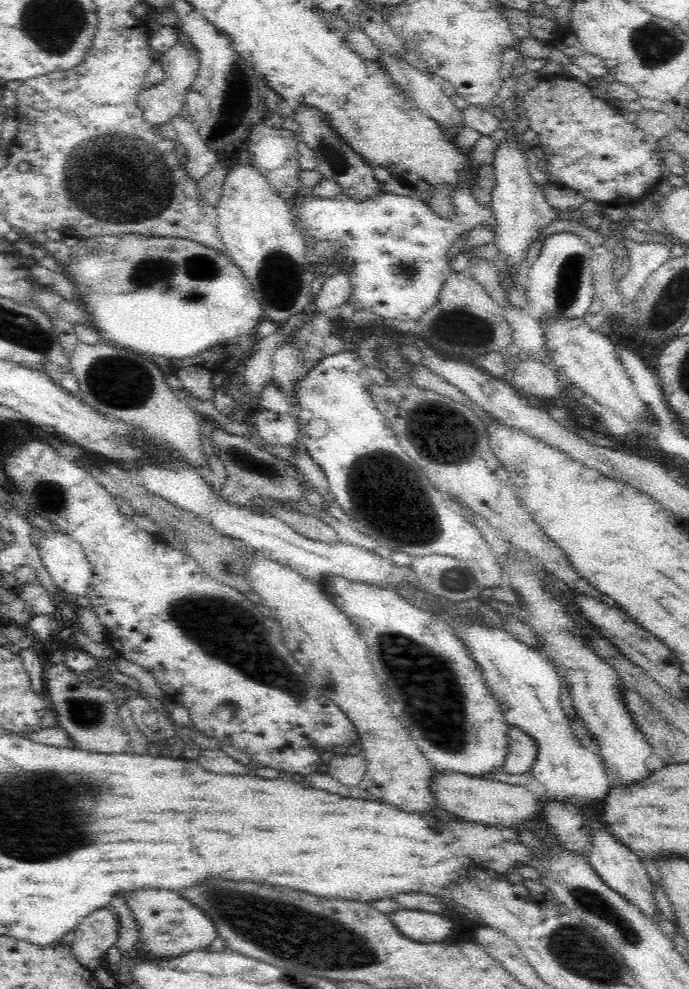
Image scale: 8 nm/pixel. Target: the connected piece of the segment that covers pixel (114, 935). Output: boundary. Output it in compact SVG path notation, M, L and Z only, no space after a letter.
M110 907L92 911L72 932L73 956L94 973L104 964L107 950L118 940L118 927L118 919Z

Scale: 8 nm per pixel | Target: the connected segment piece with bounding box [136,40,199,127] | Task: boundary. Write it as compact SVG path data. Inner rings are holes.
M179 40L174 49L160 55L158 62L166 73L166 80L148 89L144 88L136 96L137 105L140 107L143 118L156 127L171 122L176 116L183 114L186 93L193 86L199 69L199 59L196 52L190 51L190 48L182 47Z

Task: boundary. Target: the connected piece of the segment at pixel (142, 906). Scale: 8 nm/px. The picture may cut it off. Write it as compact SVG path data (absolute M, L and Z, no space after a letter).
M140 888L124 897L139 928L136 951L145 960L183 957L184 954L210 946L210 942L216 938L216 926L212 920L202 914L200 908L192 906L188 900L182 900L182 896L174 890Z

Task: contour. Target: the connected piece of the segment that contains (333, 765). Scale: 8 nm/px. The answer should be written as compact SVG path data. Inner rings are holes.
M352 750L344 755L335 755L325 768L338 782L346 786L356 786L366 774L367 761L359 750Z

